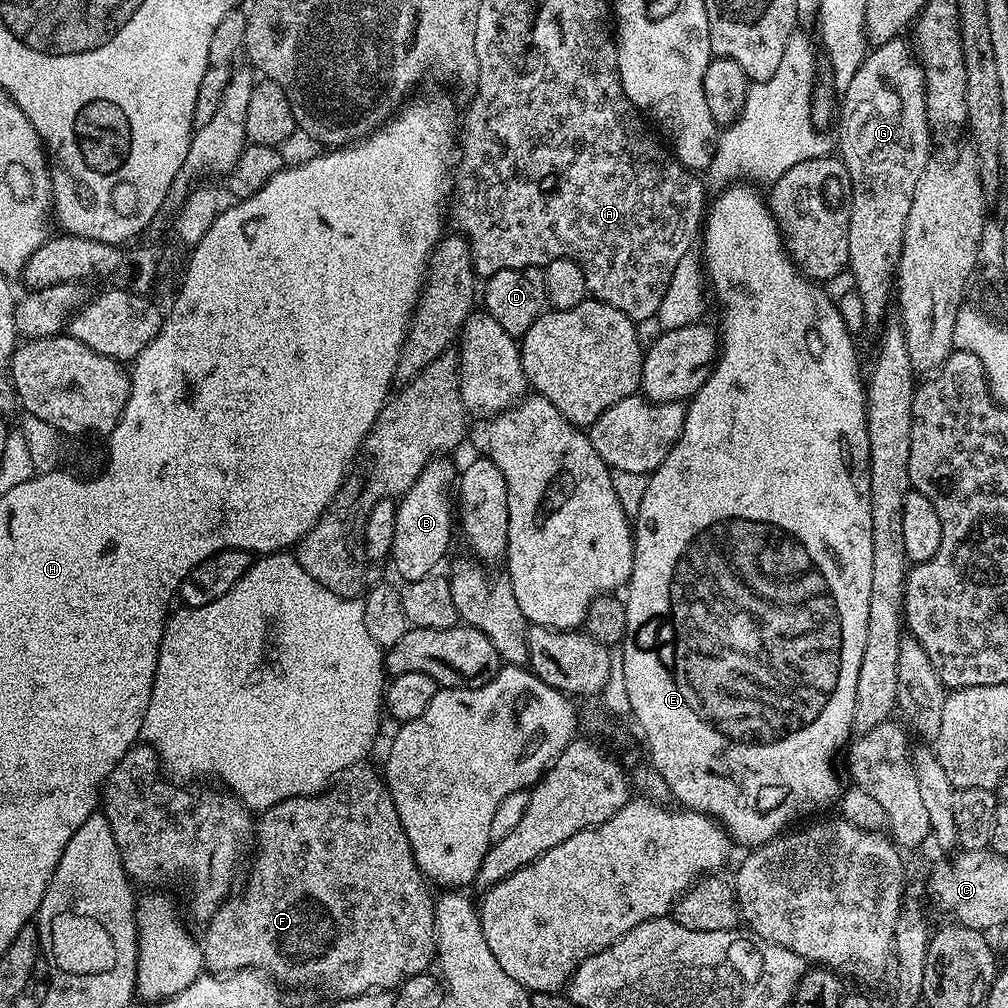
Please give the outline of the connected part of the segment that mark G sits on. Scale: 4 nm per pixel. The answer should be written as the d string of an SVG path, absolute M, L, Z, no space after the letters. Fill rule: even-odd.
M907 39L875 45L865 55L854 78L843 85L842 92L844 101L842 98L838 104L838 155L847 166L852 183L847 205L848 268L856 283L854 291L862 298L867 327L879 329L885 323L888 303L894 300L896 267L900 265L910 202L914 202L920 175L934 152L934 136L926 114L923 63L917 60Z

